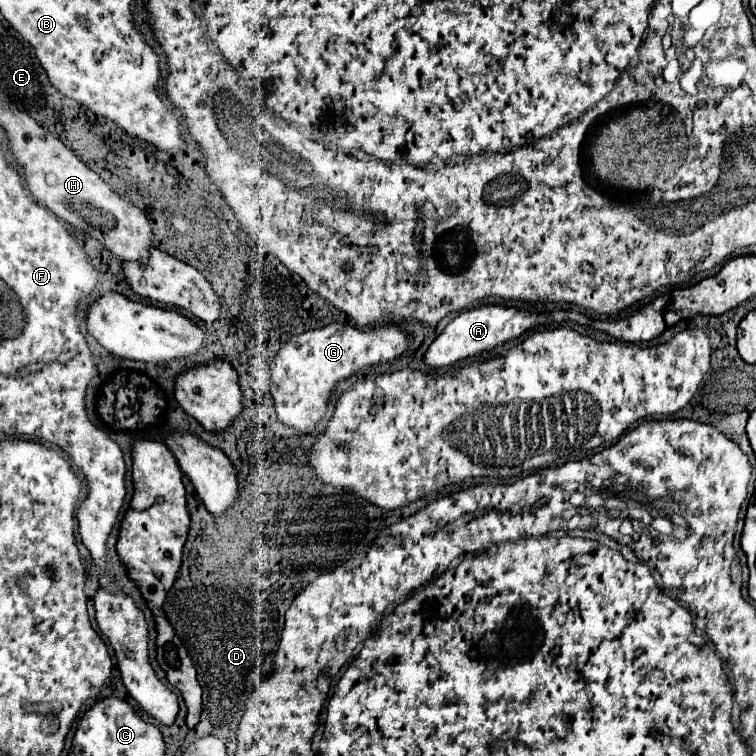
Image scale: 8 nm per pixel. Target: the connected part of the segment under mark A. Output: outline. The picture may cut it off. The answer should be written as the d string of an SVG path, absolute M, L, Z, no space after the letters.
M488 304L478 306L472 310L460 312L454 320L446 324L442 334L432 342L432 346L426 352L424 362L428 366L440 368L440 366L454 366L456 362L462 362L474 354L490 352L496 346L502 346L508 340L518 338L522 332L530 330L538 322L538 314L514 308L514 306L502 306L502 304Z

